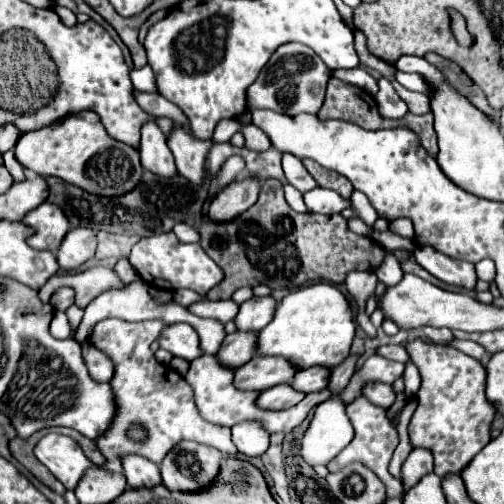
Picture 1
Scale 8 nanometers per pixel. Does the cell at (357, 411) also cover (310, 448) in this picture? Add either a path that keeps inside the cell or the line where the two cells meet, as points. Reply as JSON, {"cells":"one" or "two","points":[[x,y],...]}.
{"cells":"two","points":[[327,465],[344,448],[348,447],[355,434],[354,427],[346,412],[346,405]]}

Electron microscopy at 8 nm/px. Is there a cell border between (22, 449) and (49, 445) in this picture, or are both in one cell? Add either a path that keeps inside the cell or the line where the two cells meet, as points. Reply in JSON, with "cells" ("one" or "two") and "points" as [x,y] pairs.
{"cells":"two","points":[[49,433],[35,445],[33,453],[64,484],[64,488],[67,491]]}

